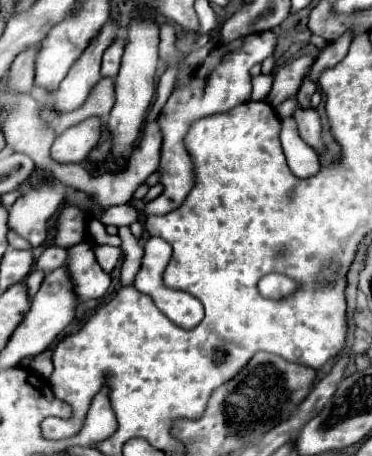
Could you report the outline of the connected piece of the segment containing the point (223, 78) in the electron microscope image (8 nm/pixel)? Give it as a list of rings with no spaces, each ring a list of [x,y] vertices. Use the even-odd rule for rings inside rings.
[[[274,31],[250,33],[242,41],[242,47],[234,47],[232,43],[216,43],[216,47],[212,49],[212,53],[208,53],[204,63],[196,71],[196,75],[192,75],[186,85],[174,87],[172,95],[168,97],[166,105],[162,107],[158,115],[158,125],[164,137],[158,171],[160,171],[160,183],[164,185],[164,191],[154,201],[144,205],[146,217],[166,215],[174,211],[184,201],[188,191],[192,189],[192,183],[194,183],[192,161],[184,147],[184,135],[190,123],[206,115],[230,111],[232,107],[250,101],[250,91],[252,91],[250,89],[250,69],[256,63],[262,63],[264,59],[272,57],[276,53],[276,45],[278,45],[278,35]]]

